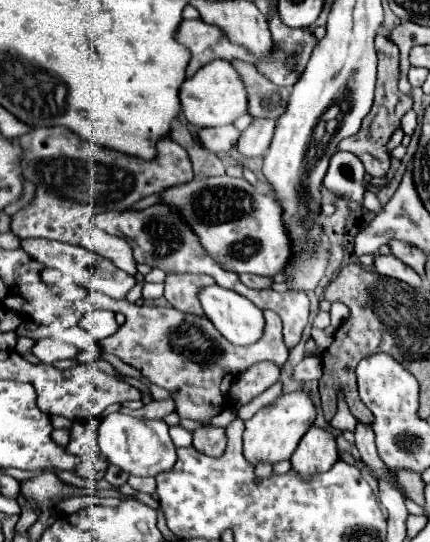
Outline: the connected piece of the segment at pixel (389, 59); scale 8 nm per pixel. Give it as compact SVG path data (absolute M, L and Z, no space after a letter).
M376 36L376 52L378 52L378 82L376 82L376 96L370 112L364 116L360 130L340 142L340 150L348 150L362 158L366 172L372 176L384 176L390 168L390 154L386 144L396 128L400 128L400 118L412 108L412 98L398 90L398 46L384 36Z

